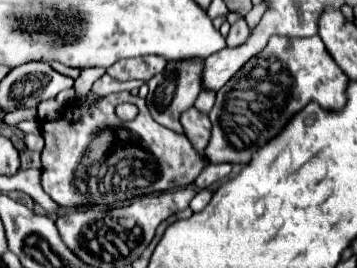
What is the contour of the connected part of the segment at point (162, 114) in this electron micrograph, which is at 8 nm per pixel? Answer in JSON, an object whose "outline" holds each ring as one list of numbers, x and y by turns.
{"outline":[[170,60,166,64,166,68,148,82,150,92,146,96,146,102,148,102,152,118,158,124,162,124,174,132,182,132,178,118,186,108,190,108,194,104,196,96,202,90,202,64,204,64,204,60]]}

